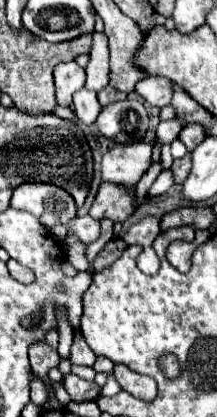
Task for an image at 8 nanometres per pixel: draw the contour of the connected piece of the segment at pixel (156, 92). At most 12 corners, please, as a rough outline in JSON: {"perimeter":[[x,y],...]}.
{"perimeter":[[144,78],[136,92],[156,108],[168,106],[172,84]]}

